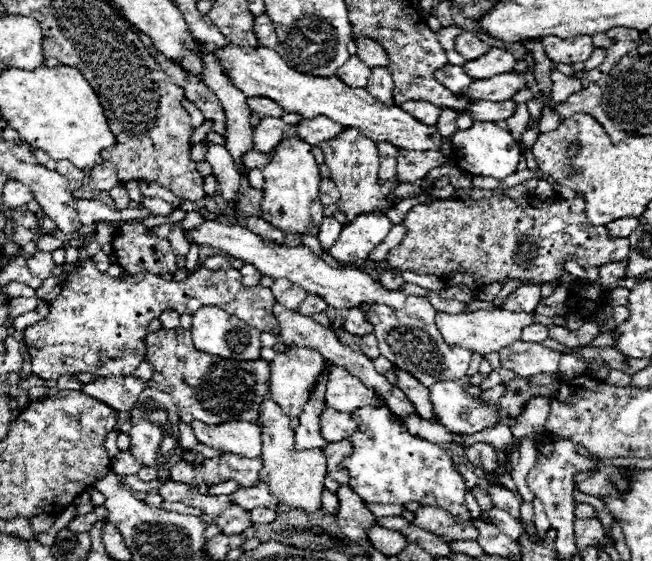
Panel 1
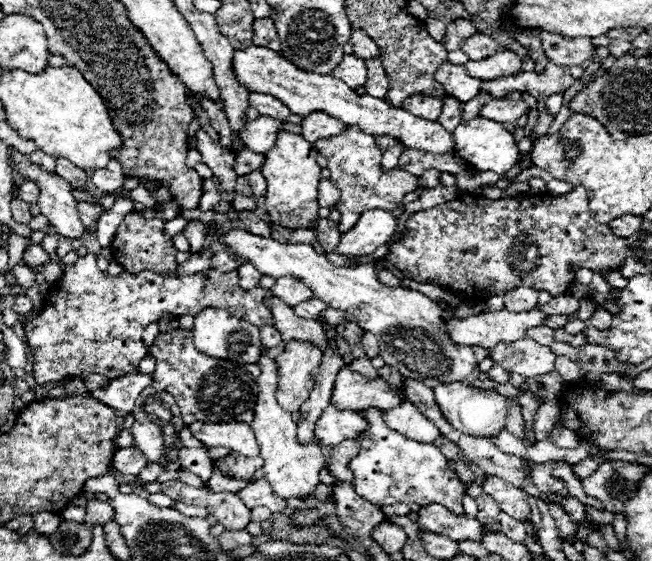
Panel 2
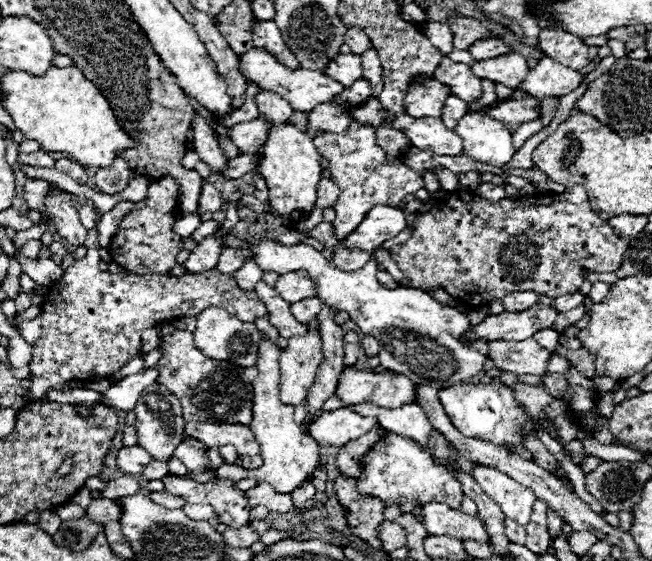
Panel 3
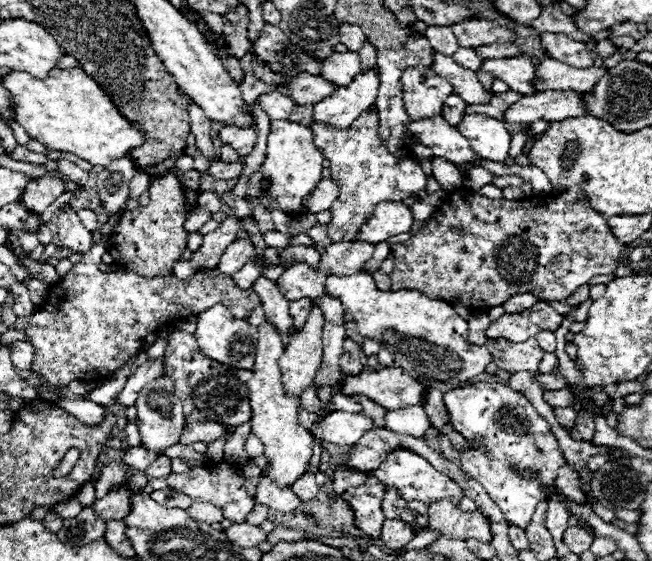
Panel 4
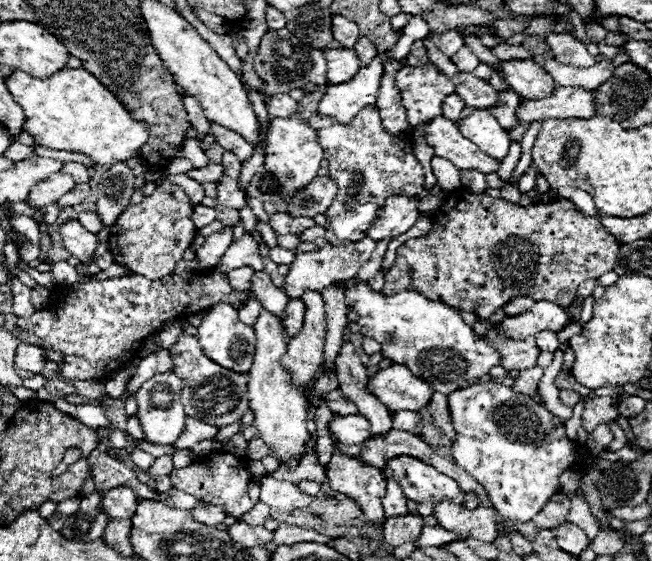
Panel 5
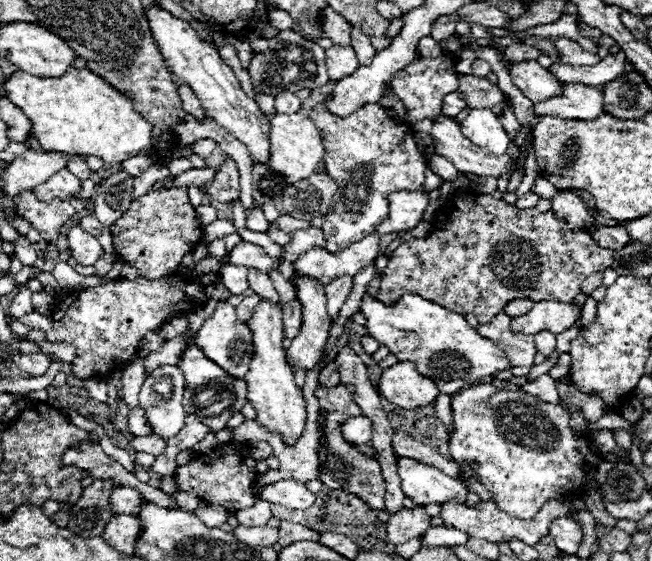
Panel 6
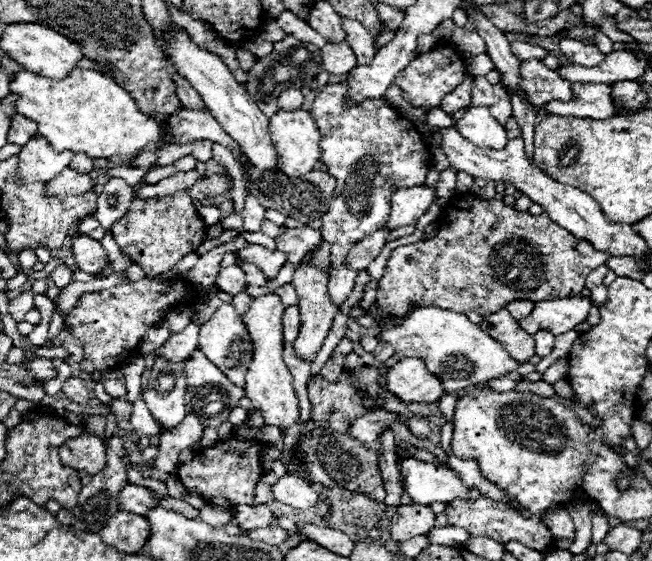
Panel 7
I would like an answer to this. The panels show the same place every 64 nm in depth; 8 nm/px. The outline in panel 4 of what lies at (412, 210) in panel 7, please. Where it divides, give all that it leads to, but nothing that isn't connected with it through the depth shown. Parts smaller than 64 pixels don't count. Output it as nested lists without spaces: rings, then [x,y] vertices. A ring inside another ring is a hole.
[[[382,202],[374,208],[370,220],[362,224],[356,242],[378,244],[390,236],[408,232],[412,226],[412,210],[404,202]]]

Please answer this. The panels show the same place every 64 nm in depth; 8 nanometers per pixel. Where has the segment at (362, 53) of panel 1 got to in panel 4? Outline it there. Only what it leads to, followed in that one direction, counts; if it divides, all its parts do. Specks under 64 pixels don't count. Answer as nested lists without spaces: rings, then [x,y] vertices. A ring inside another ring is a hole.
[[[340,24],[340,42],[350,52],[358,52],[362,48],[362,44],[366,42],[366,36],[364,36],[362,28],[358,28],[356,24]]]

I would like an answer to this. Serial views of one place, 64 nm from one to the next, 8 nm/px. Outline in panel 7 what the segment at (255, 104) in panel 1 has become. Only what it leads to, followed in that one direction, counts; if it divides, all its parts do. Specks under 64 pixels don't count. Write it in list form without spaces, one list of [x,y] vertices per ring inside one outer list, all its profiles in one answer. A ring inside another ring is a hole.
[[[290,88],[278,96],[278,108],[280,110],[298,110],[302,106],[302,100],[304,100],[302,92],[296,88]]]

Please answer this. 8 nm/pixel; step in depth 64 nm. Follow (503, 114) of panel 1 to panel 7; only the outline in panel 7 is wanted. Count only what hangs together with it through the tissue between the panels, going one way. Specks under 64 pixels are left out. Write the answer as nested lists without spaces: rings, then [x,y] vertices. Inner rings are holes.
[[[572,84],[572,100],[570,102],[548,102],[542,106],[544,112],[556,116],[574,116],[574,118],[612,118],[618,116],[616,108],[610,100],[610,86],[608,84]]]

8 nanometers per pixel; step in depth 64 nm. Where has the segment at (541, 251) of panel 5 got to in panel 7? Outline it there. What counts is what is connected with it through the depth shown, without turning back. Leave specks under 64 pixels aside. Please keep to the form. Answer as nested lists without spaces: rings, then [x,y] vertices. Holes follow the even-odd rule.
[[[464,194],[462,198],[454,198],[452,202],[448,202],[442,210],[442,214],[438,216],[438,232],[434,238],[430,240],[422,240],[422,242],[416,242],[416,244],[408,244],[408,246],[398,246],[392,250],[390,254],[390,260],[388,260],[388,268],[386,268],[386,274],[380,278],[378,282],[378,294],[376,294],[376,302],[392,312],[394,316],[402,318],[412,304],[428,304],[428,306],[438,306],[438,308],[450,308],[454,312],[476,312],[480,314],[482,318],[502,310],[502,306],[506,306],[510,300],[534,300],[534,302],[542,302],[542,300],[554,300],[558,296],[576,296],[580,294],[582,286],[584,286],[584,280],[586,276],[598,268],[598,266],[604,266],[606,260],[610,258],[608,252],[598,252],[588,240],[582,240],[582,238],[576,238],[572,236],[568,230],[564,230],[562,226],[558,226],[556,222],[550,220],[550,216],[546,212],[534,216],[530,214],[528,210],[526,212],[518,212],[514,210],[512,206],[506,206],[502,200],[482,200],[482,198],[476,198],[472,194]]]

